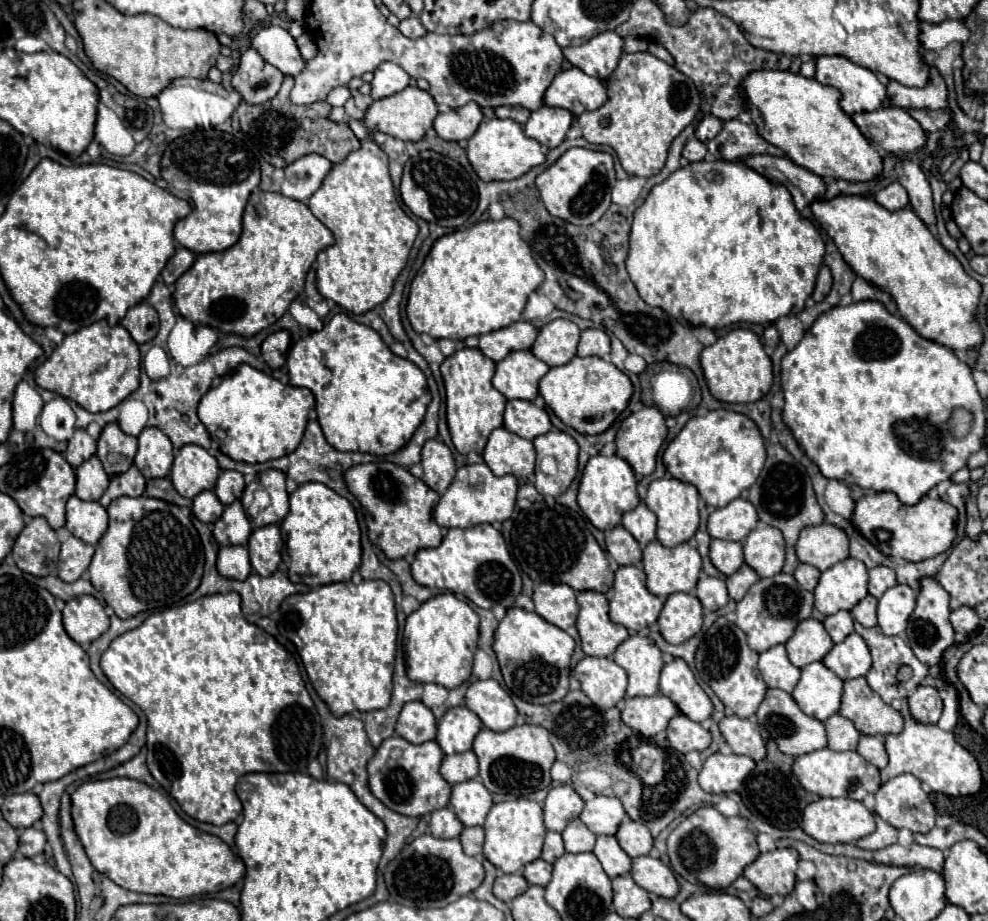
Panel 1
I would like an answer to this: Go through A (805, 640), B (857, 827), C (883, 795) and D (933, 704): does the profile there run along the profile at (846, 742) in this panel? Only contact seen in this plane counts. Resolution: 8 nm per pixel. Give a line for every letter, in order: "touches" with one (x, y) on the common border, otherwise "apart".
A: apart
B: apart
C: apart
D: apart

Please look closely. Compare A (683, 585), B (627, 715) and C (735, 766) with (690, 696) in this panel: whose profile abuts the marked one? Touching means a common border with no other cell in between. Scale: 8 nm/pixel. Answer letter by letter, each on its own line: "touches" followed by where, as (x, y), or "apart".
A: apart
B: touches (670, 700)
C: apart

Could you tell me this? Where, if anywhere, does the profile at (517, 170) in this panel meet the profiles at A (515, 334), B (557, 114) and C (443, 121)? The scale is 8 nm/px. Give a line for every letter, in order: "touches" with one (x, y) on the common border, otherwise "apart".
A: apart
B: touches (533, 138)
C: touches (475, 131)

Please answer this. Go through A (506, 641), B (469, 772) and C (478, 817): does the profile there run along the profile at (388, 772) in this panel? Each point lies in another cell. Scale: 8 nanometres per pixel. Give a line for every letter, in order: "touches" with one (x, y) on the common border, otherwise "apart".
A: apart
B: touches (440, 772)
C: touches (449, 795)

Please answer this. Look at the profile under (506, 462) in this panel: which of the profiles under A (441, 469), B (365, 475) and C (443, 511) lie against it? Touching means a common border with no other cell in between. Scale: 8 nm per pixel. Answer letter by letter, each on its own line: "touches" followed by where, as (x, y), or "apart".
A: apart
B: apart
C: touches (499, 475)

